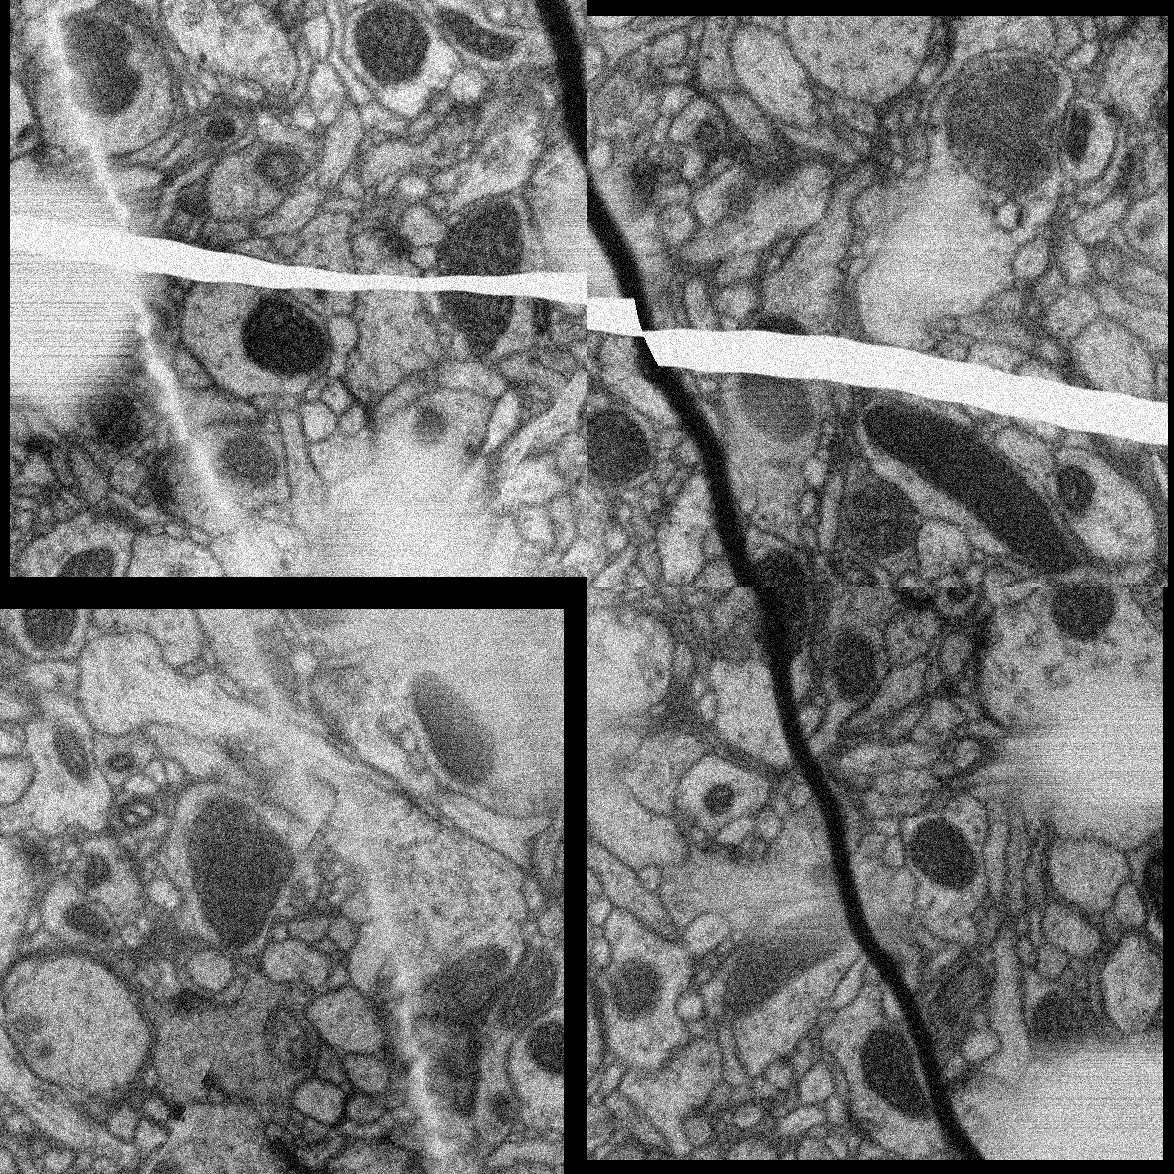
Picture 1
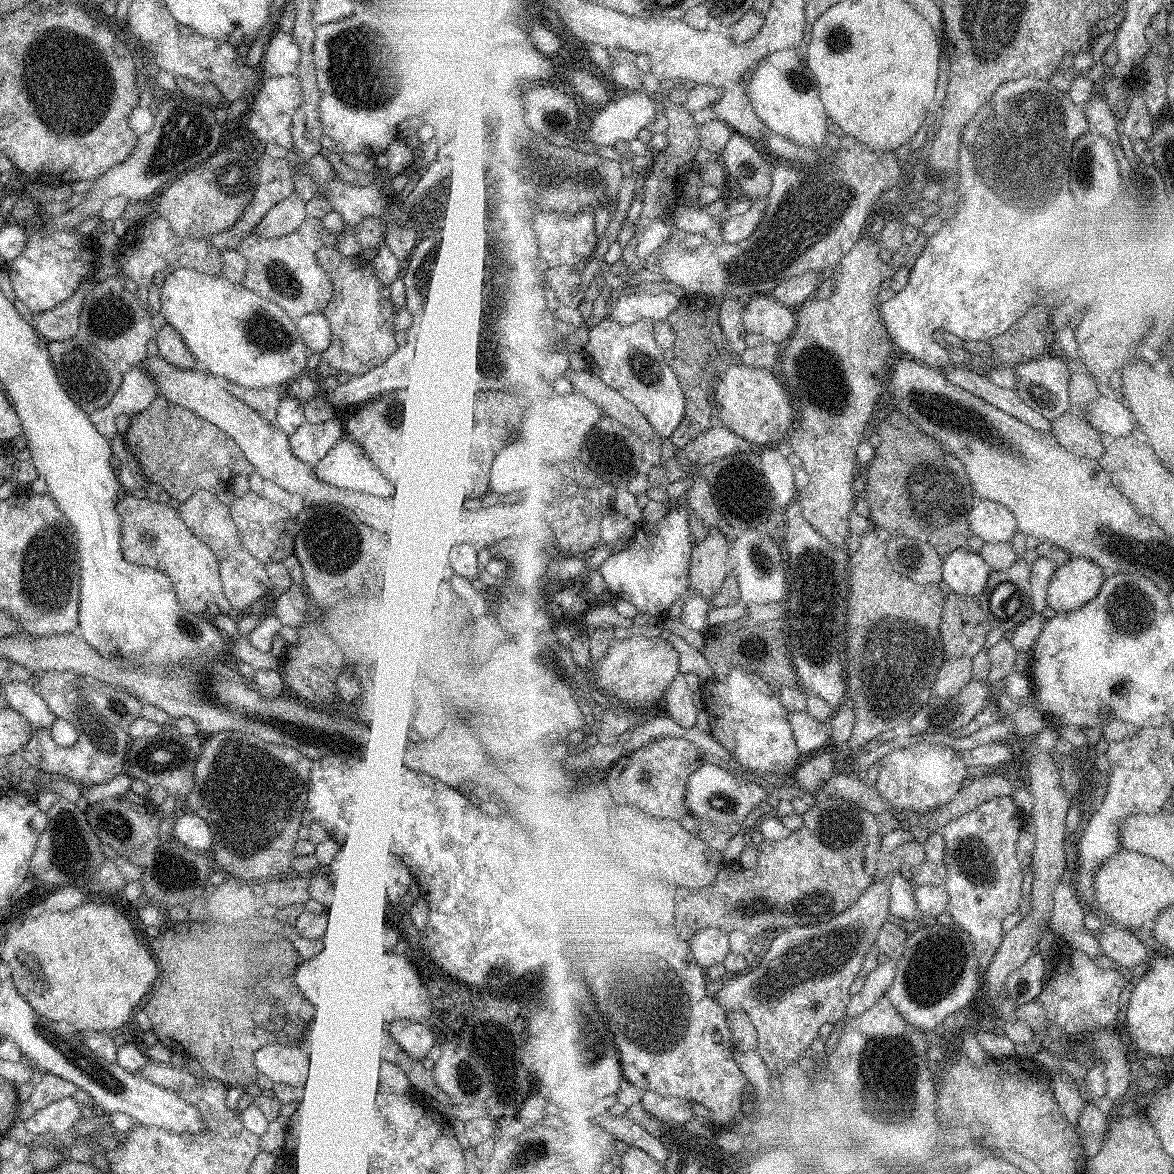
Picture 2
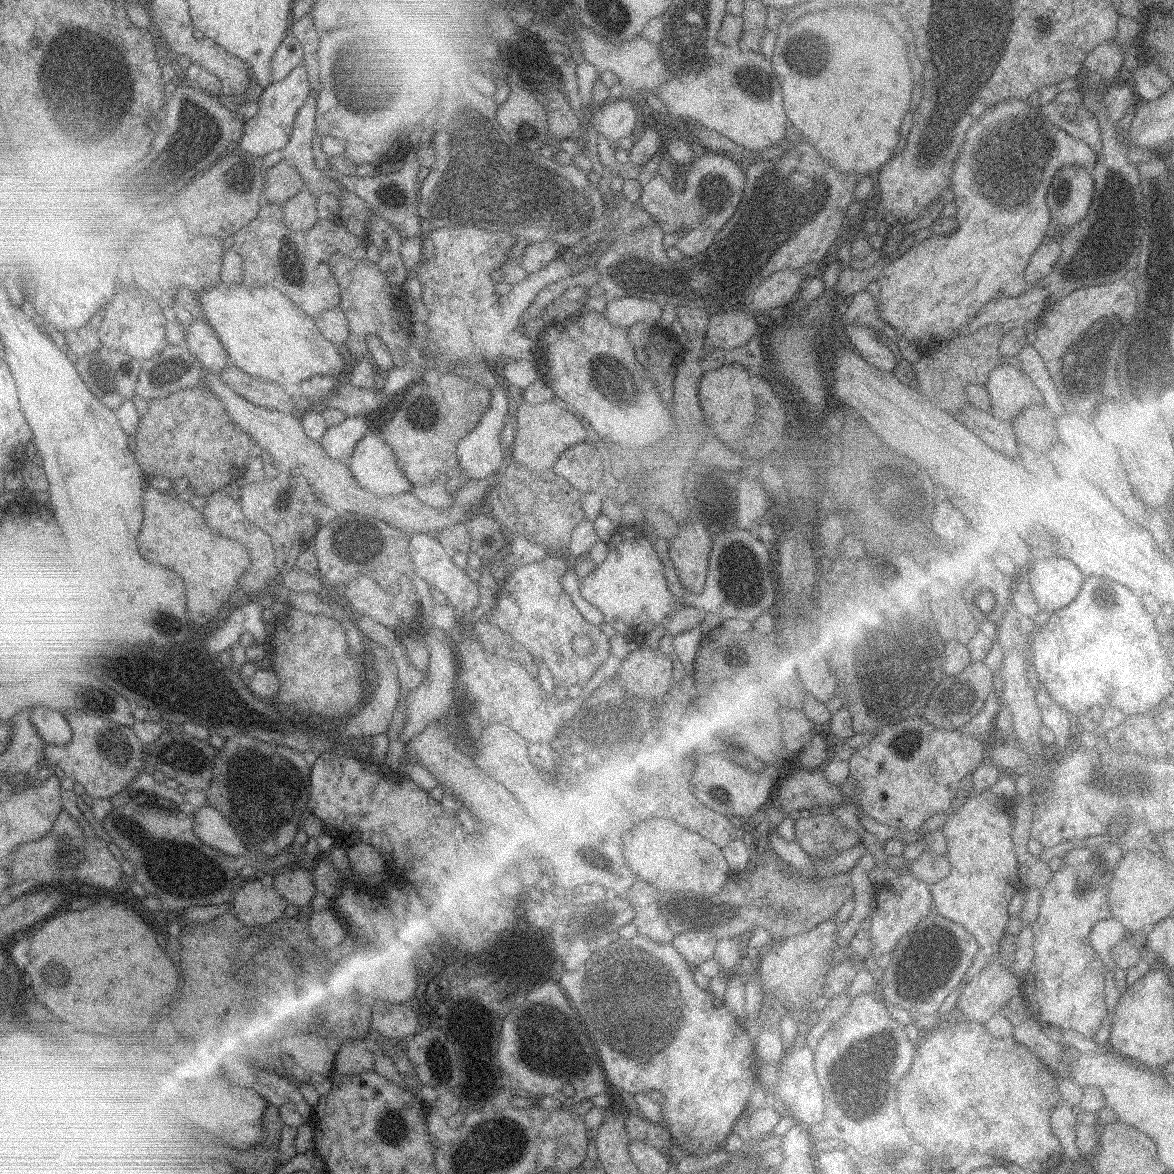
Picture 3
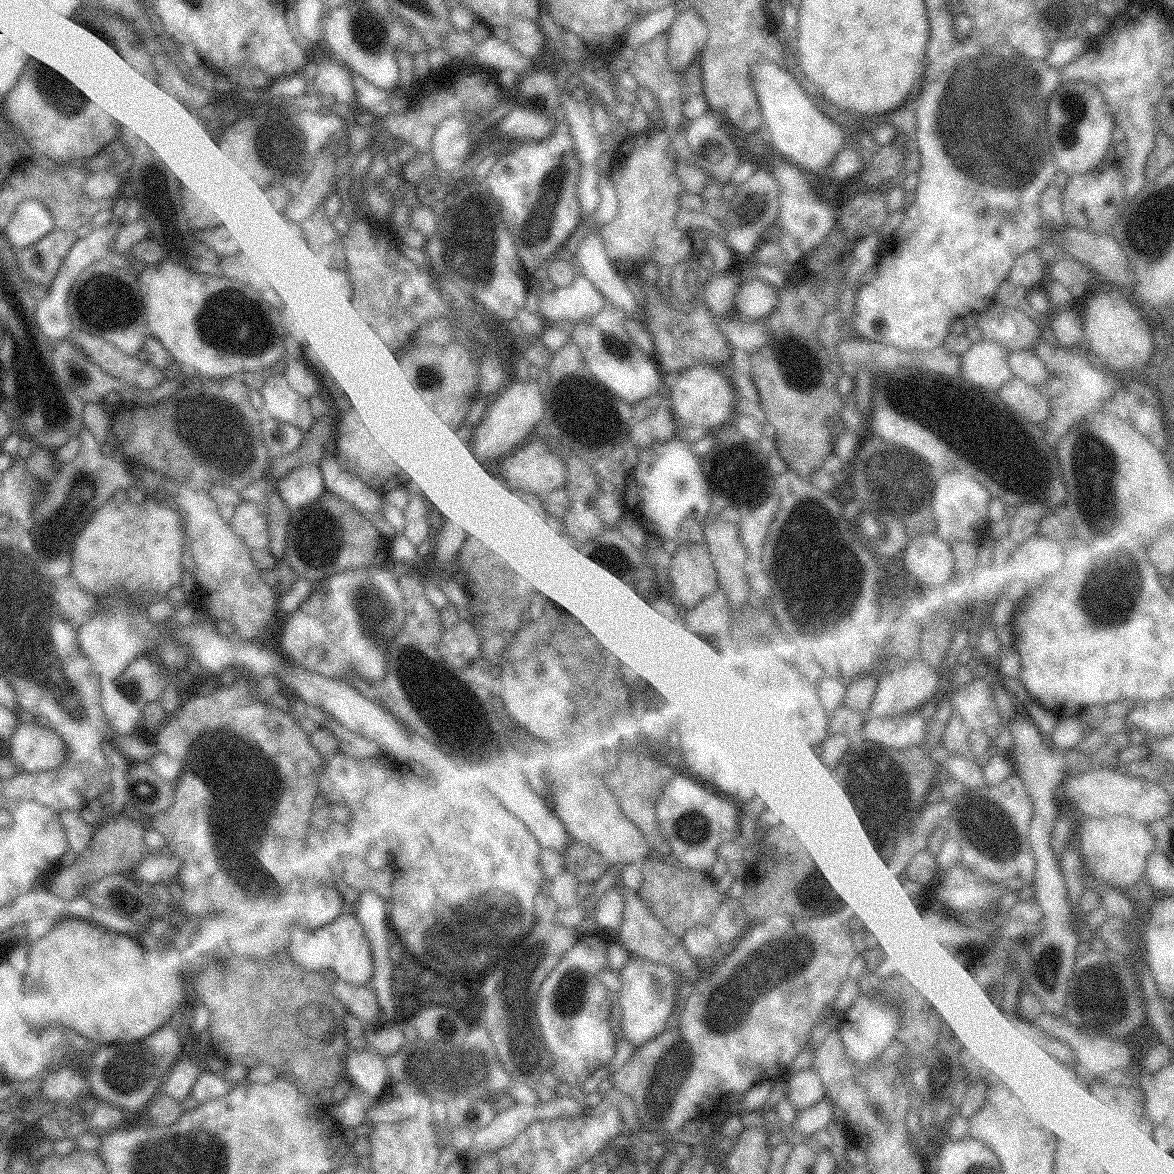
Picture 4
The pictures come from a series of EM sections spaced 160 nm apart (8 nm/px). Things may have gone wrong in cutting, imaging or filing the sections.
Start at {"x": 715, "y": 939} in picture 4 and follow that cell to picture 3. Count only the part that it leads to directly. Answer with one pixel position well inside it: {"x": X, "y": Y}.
{"x": 696, "y": 947}

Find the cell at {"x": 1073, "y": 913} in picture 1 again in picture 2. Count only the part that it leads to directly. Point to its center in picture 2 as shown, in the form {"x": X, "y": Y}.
{"x": 1120, "y": 946}

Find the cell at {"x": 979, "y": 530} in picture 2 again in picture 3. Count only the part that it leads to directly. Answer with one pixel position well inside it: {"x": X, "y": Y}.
{"x": 949, "y": 523}

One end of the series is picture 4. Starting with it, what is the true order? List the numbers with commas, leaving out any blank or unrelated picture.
4, 1, 2, 3

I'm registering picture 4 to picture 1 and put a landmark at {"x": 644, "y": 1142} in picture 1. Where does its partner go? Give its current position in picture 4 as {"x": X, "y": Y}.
{"x": 638, "y": 1141}

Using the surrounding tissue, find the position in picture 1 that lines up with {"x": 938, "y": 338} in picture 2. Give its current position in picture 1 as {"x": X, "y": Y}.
{"x": 901, "y": 314}

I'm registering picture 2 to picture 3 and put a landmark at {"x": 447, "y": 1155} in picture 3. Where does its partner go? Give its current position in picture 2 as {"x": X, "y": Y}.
{"x": 468, "y": 1173}

